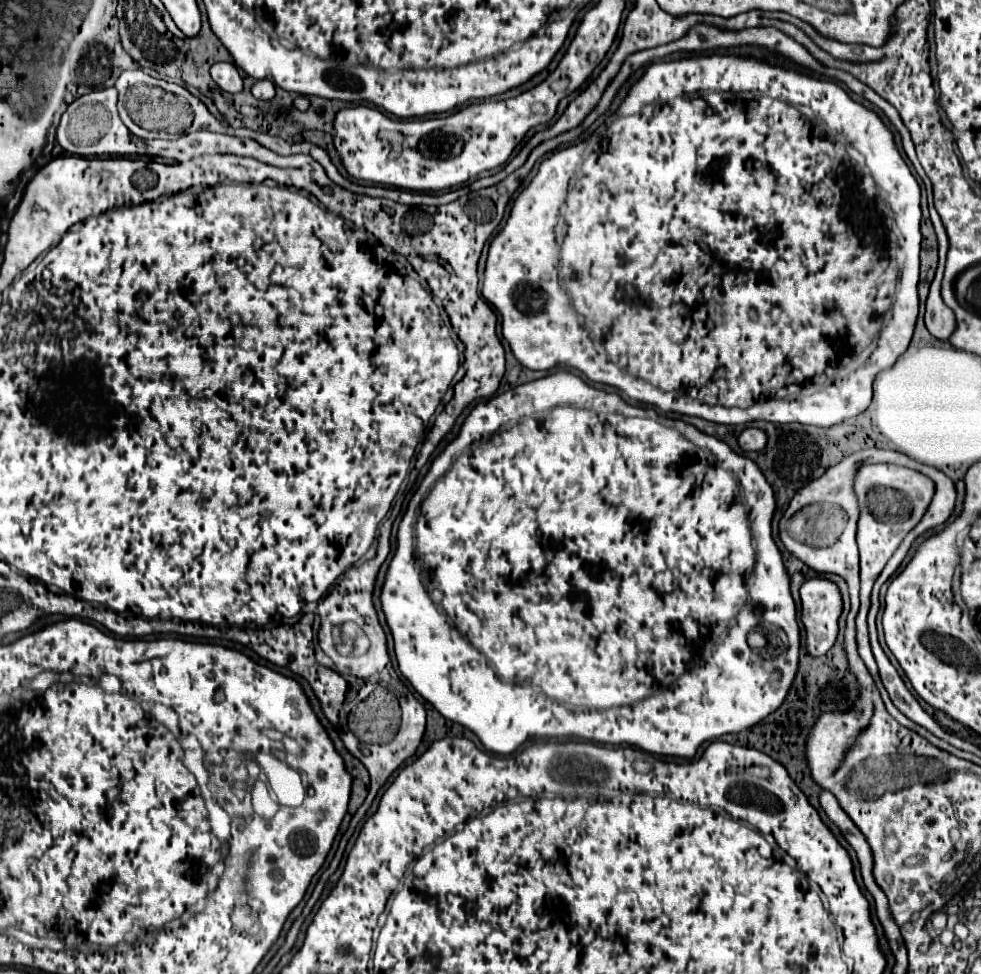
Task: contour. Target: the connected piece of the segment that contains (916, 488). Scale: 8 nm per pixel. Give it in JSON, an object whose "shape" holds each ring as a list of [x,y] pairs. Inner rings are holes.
{"shape":[[[888,463],[862,465],[854,475],[854,493],[860,507],[856,543],[864,547],[864,531],[872,531],[872,555],[876,555],[876,571],[882,571],[886,561],[894,555],[908,531],[922,519],[932,501],[934,483],[922,473]]]}

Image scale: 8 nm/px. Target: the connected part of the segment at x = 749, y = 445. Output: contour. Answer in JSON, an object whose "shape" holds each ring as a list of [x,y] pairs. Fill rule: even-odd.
{"shape":[[[744,429],[738,437],[742,451],[762,451],[766,447],[766,433],[760,429]]]}

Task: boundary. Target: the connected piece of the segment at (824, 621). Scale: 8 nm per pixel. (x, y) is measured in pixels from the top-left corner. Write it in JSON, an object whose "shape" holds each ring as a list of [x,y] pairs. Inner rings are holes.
{"shape":[[[824,577],[808,579],[800,587],[800,597],[802,625],[806,631],[806,651],[812,657],[820,657],[836,641],[842,597],[838,587]]]}

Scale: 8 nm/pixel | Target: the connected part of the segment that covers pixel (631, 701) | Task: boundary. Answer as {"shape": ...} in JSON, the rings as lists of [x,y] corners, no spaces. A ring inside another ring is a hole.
{"shape":[[[558,371],[538,381],[518,385],[516,389],[510,389],[498,397],[478,403],[466,417],[458,437],[432,463],[432,467],[412,496],[400,523],[397,549],[380,595],[382,611],[390,625],[392,637],[396,639],[394,647],[400,671],[410,681],[410,685],[426,701],[430,701],[446,719],[456,721],[474,731],[482,745],[492,753],[510,755],[524,741],[530,739],[580,737],[596,743],[612,745],[624,743],[654,755],[694,757],[696,749],[704,741],[716,739],[726,733],[740,733],[760,723],[764,715],[776,711],[776,707],[780,707],[780,703],[788,695],[788,687],[792,685],[792,679],[796,675],[800,627],[796,621],[796,605],[788,589],[788,573],[782,563],[782,555],[770,535],[770,523],[776,509],[774,493],[758,465],[748,457],[736,455],[726,443],[714,437],[712,445],[708,439],[704,451],[690,443],[678,429],[668,429],[650,417],[600,413],[614,411],[616,407],[620,409],[628,405],[624,405],[624,401],[618,395],[596,391],[588,387],[588,383],[584,383],[578,375],[566,371]],[[576,407],[596,407],[596,411]],[[748,509],[750,509],[751,535],[748,531]],[[754,563],[756,563],[754,583],[748,593],[746,581],[754,569]],[[724,631],[728,635],[722,641],[722,645],[716,647]],[[752,631],[760,633],[766,639],[766,645],[760,651],[754,651],[748,645],[748,635]]]}

